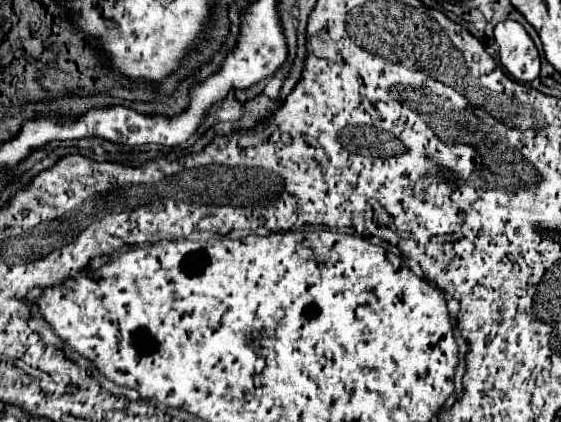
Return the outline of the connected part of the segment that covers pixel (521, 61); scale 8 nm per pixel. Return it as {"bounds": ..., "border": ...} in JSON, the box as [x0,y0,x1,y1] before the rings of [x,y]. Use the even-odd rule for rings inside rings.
{"bounds":[494,20,541,82],"border":[[[505,20],[494,28],[494,40],[499,46],[499,60],[505,70],[519,82],[539,78],[541,58],[525,28],[519,22]]]}

